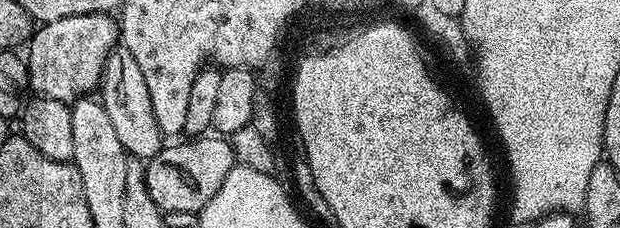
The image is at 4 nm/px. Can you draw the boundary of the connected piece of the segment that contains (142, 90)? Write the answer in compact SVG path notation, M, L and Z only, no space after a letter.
M114 47L107 57L107 65L103 65L99 98L103 109L107 109L107 117L119 137L119 145L123 145L126 156L148 161L161 152L163 136L155 121L155 109L151 109L151 97L147 94L143 73L135 57L131 57L125 47Z

